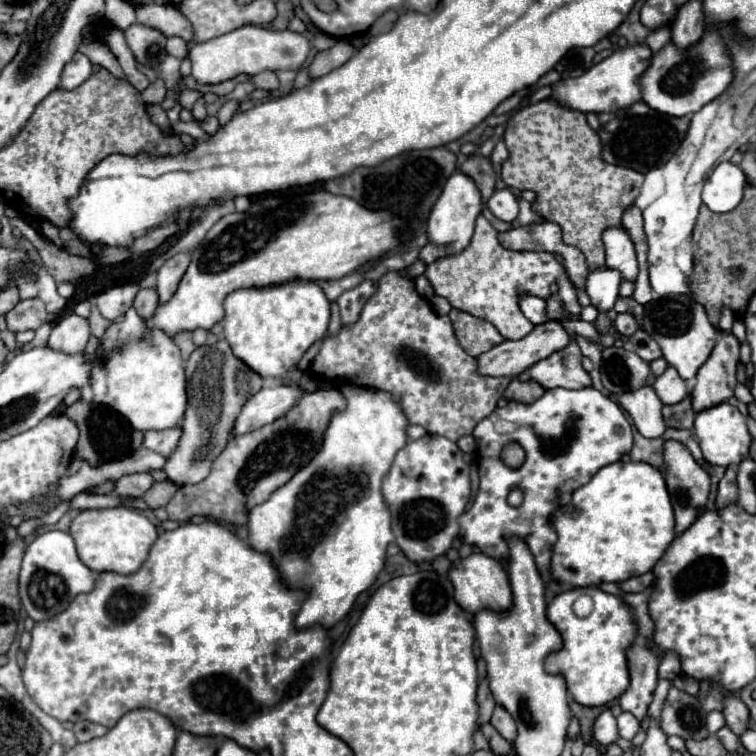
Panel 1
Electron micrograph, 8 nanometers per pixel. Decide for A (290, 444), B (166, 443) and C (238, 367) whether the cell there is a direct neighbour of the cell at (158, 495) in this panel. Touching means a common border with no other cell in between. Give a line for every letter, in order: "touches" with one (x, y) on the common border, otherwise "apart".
A: touches (172, 497)
B: apart
C: touches (173, 482)

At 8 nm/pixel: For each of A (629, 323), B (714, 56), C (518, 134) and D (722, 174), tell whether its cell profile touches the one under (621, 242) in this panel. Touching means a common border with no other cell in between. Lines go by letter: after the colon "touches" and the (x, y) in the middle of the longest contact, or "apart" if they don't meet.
A: apart
B: apart
C: touches (603, 242)
D: apart

